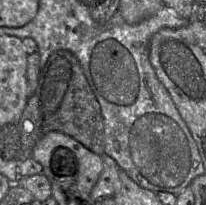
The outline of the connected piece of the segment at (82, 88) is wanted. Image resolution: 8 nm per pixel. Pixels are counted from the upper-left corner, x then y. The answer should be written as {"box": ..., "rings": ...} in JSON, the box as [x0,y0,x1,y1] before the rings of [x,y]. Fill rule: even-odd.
{"box":[17,50,105,158],"rings":[[[57,50],[47,59],[40,71],[37,88],[29,97],[17,126],[26,158],[31,157],[36,143],[49,132],[66,134],[81,143],[91,152],[100,156],[105,155],[105,129],[100,103],[89,85],[79,60],[69,50]]]}

